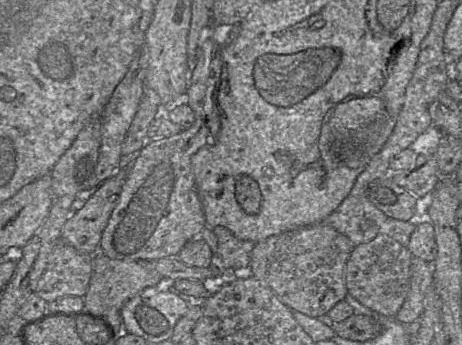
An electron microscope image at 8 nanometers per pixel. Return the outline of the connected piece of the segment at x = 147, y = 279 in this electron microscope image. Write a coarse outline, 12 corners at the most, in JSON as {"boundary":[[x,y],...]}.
{"boundary":[[98,251],[84,298],[93,313],[120,311],[163,279],[154,260]]}

